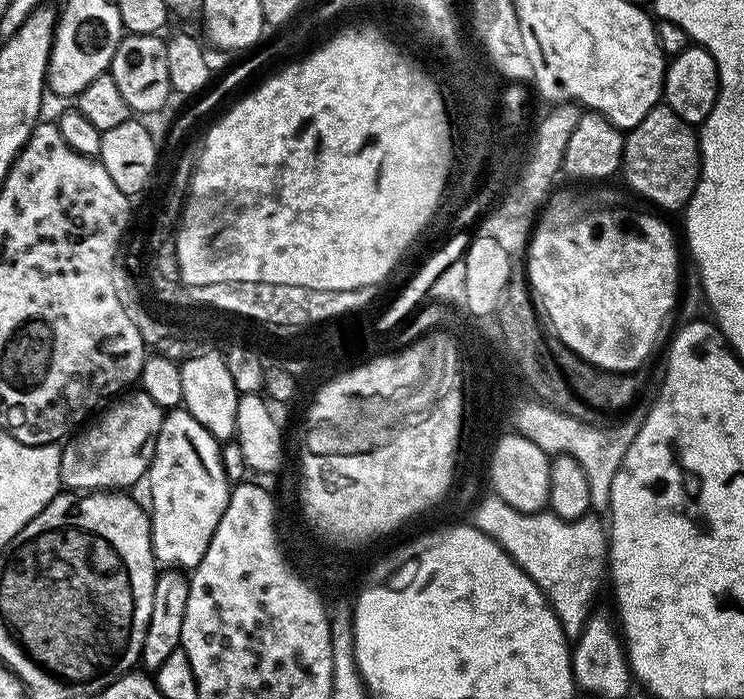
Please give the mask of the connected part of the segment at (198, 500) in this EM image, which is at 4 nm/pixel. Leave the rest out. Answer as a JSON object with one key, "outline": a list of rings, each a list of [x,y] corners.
{"outline":[[[177,406],[171,410],[165,411],[164,421],[158,430],[158,438],[154,446],[152,464],[148,467],[148,475],[146,477],[148,492],[152,495],[152,508],[150,504],[152,555],[156,557],[157,565],[167,566],[172,570],[191,570],[195,568],[198,562],[202,562],[202,554],[206,554],[206,546],[210,546],[210,538],[214,538],[214,530],[218,530],[218,522],[222,522],[222,514],[226,510],[226,502],[228,501],[228,493],[230,491],[230,482],[226,478],[226,470],[222,466],[222,458],[220,457],[221,447],[221,441],[214,439],[210,434],[210,430],[206,430],[206,426],[202,426],[202,422],[198,422],[198,418],[194,418],[194,414],[190,414],[187,408]]]}

